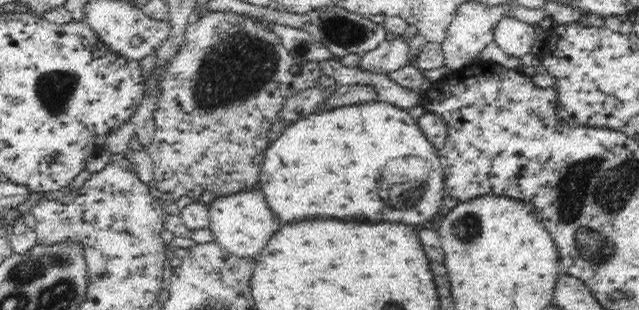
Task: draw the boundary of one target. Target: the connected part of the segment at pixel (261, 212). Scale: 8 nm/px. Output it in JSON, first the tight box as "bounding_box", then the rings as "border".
{"bounding_box":[207,187,280,257],"border":[[[256,187],[237,194],[216,197],[207,205],[209,229],[214,241],[238,257],[254,257],[270,241],[276,229],[280,229],[280,219],[270,211],[264,195],[254,189]]]}

